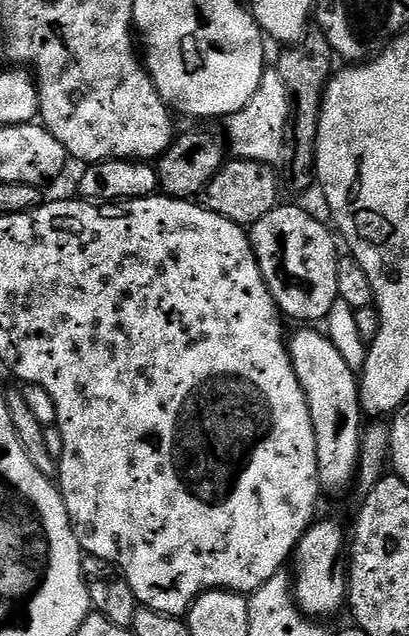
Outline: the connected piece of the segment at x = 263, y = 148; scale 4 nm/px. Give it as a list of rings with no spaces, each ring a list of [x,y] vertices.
[[[266,69],[255,96],[251,96],[251,100],[247,100],[247,104],[239,112],[228,115],[223,125],[225,125],[223,134],[227,139],[227,150],[233,158],[270,164],[282,161],[287,128],[287,88],[283,88],[283,80],[277,75],[276,69]]]

